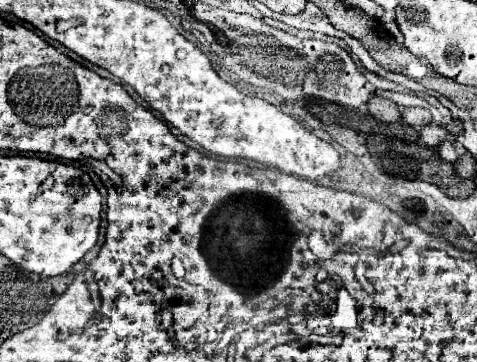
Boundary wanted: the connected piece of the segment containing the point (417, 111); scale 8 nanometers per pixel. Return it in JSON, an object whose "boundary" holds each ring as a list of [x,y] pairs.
{"boundary":[[[402,108],[402,110],[400,110],[400,116],[402,116],[402,120],[404,120],[408,126],[414,126],[414,128],[426,126],[426,124],[430,124],[430,120],[432,120],[430,110],[426,110],[426,108]]]}

